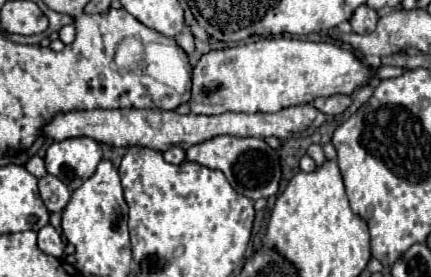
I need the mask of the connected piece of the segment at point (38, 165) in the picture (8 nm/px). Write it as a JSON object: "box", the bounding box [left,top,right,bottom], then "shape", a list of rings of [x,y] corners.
{"box":[25,156,47,178],"shape":[[[39,156],[29,158],[27,164],[25,164],[25,168],[27,168],[33,176],[37,176],[37,178],[43,178],[43,176],[47,174],[47,172],[45,172],[45,162],[43,162],[43,158],[39,158]]]}

